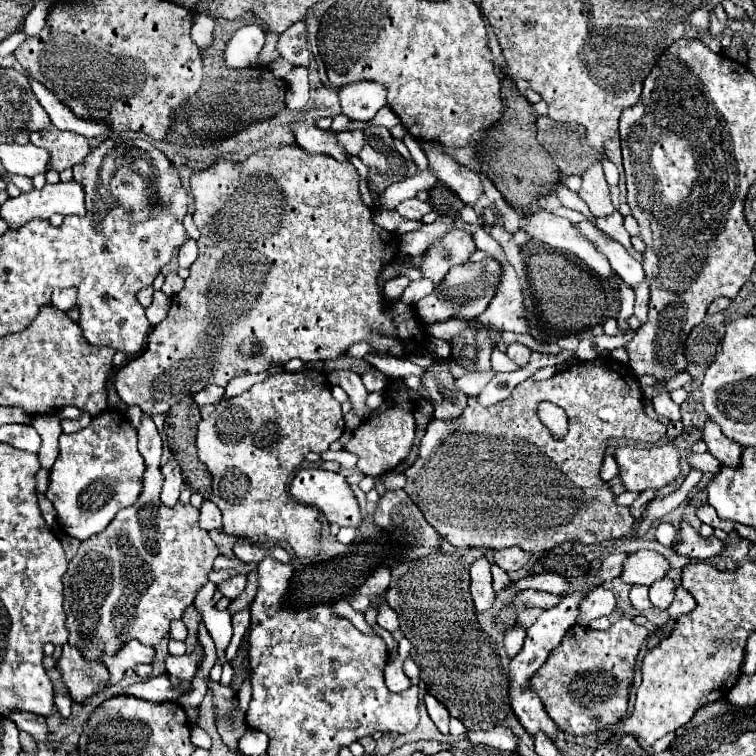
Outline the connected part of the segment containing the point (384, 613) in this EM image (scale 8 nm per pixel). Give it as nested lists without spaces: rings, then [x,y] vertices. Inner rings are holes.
[[[384,602],[380,606],[380,614],[378,614],[378,624],[382,628],[386,628],[388,632],[394,632],[398,628],[398,618],[396,618],[396,612],[390,610],[390,606]]]

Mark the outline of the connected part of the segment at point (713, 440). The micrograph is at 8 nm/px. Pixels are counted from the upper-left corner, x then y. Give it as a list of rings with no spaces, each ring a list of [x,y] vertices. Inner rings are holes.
[[[708,420],[706,426],[704,426],[704,442],[708,446],[708,452],[722,466],[728,466],[728,468],[740,466],[740,452],[742,452],[742,448],[736,446],[736,442],[732,442],[730,438],[726,438],[722,434],[720,426],[716,426],[712,420]]]

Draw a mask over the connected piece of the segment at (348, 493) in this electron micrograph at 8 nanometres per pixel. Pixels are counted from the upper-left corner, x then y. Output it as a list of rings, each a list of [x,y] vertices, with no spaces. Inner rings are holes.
[[[306,468],[300,470],[296,474],[296,478],[290,484],[290,494],[294,496],[296,502],[300,504],[308,504],[318,508],[324,518],[328,520],[328,524],[338,524],[342,526],[352,526],[352,528],[360,528],[362,524],[362,512],[360,512],[360,504],[352,492],[352,488],[348,486],[346,478],[336,474],[336,472],[328,472],[322,468]]]

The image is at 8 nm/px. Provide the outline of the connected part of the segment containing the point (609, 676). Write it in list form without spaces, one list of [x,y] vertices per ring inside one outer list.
[[[618,620],[608,630],[598,632],[584,626],[572,626],[568,634],[564,636],[562,644],[550,652],[548,662],[538,670],[538,674],[532,678],[532,688],[542,698],[542,704],[548,712],[548,716],[562,728],[564,732],[570,732],[574,736],[592,734],[604,726],[616,724],[624,718],[628,710],[628,696],[634,682],[634,666],[636,656],[640,652],[642,642],[646,640],[648,630],[644,626],[636,626],[632,620]]]

